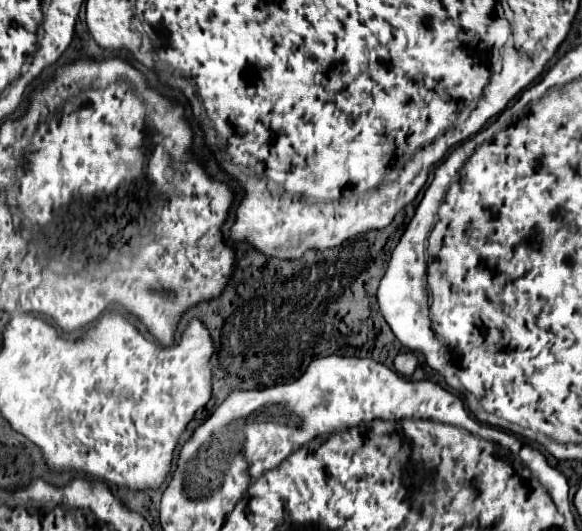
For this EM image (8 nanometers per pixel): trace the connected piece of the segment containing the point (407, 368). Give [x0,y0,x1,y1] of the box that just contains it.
[393,353,417,377]

